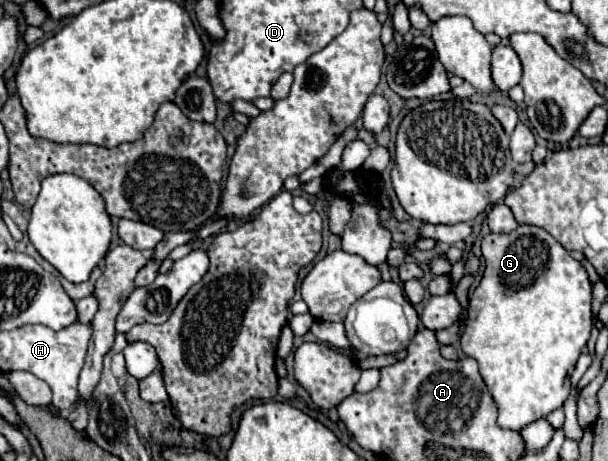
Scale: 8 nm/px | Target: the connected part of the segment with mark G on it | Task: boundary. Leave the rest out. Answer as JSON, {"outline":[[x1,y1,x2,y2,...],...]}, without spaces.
{"outline":[[519,225,509,235,489,233,481,241,485,273,469,299,469,315,461,349,479,363,479,373,497,405,497,425,521,431,525,425,559,409,571,391,571,373,581,349,591,337,591,283,579,261,569,257,559,241,545,229]]}

